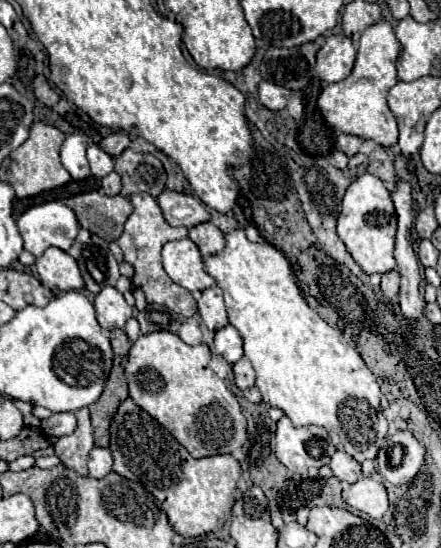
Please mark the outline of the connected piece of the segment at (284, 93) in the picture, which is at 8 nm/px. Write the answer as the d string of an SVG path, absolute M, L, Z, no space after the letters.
M261 82L259 84L259 100L263 106L267 106L269 110L281 110L285 108L289 96L293 92L289 88L283 88L283 86L277 86L273 82Z

